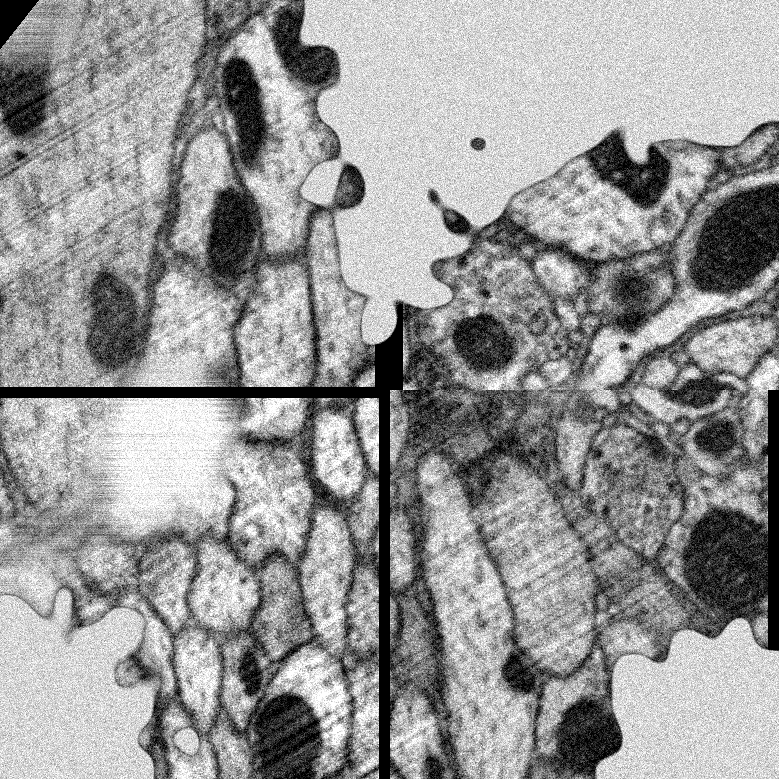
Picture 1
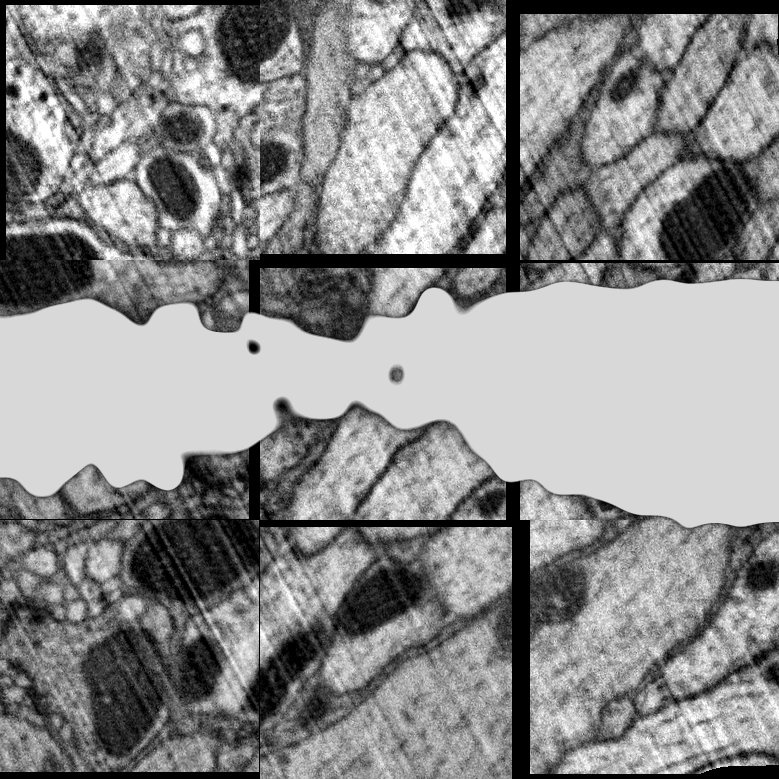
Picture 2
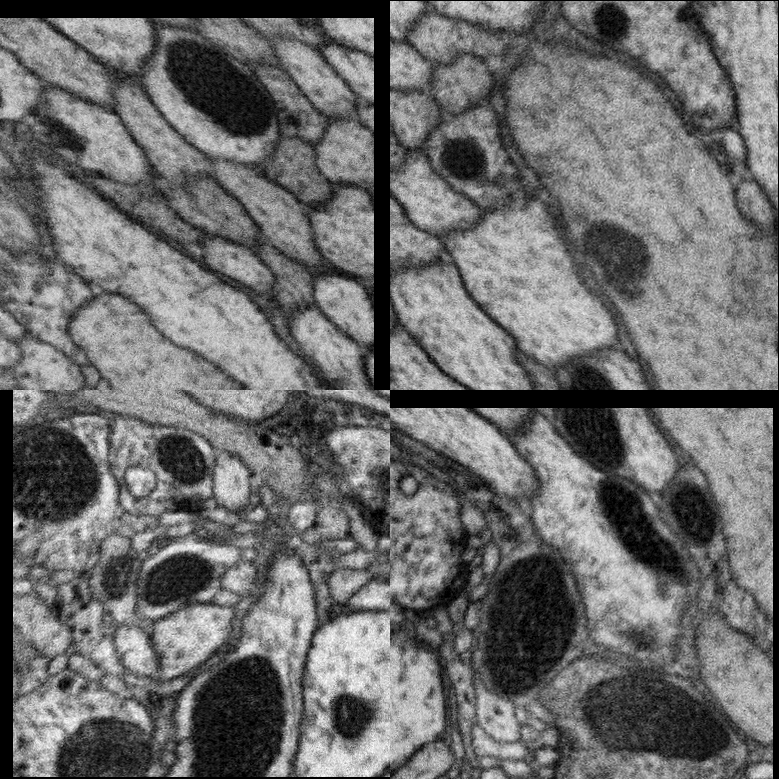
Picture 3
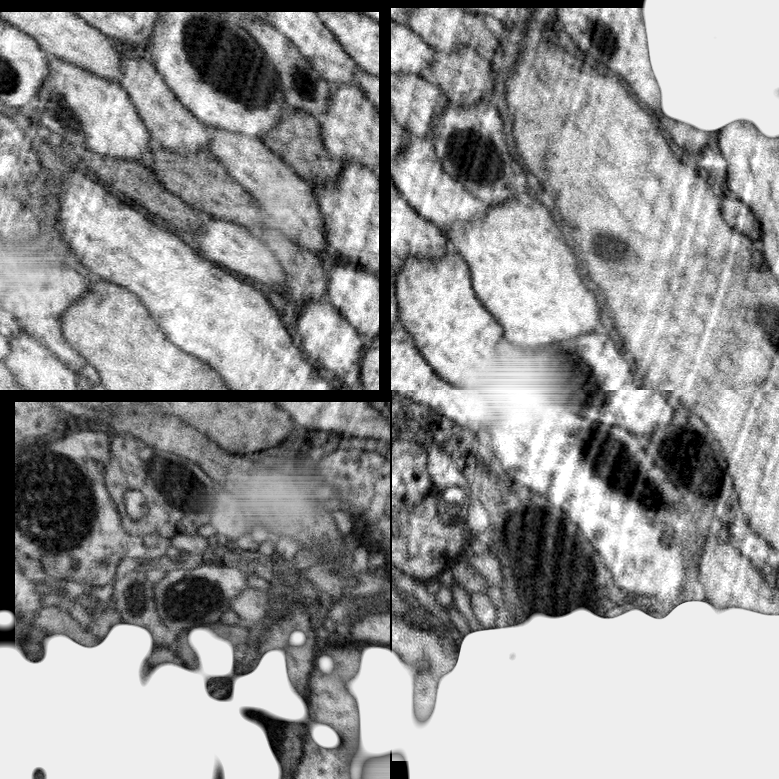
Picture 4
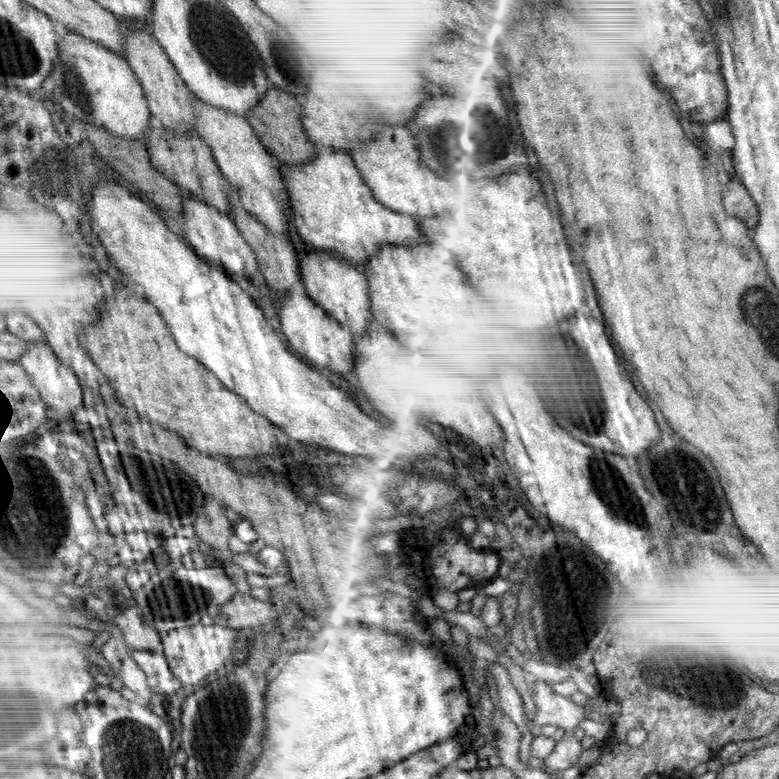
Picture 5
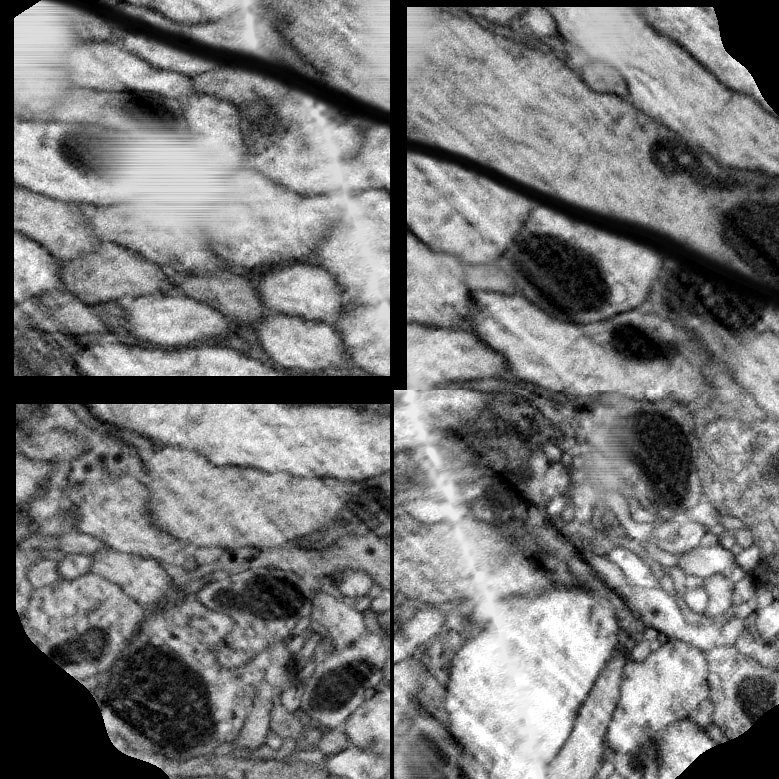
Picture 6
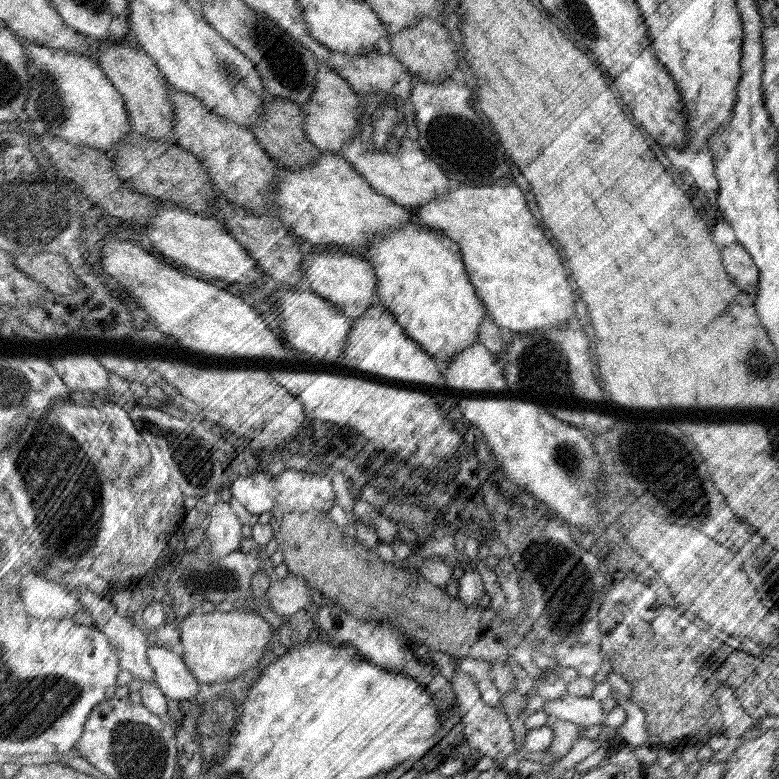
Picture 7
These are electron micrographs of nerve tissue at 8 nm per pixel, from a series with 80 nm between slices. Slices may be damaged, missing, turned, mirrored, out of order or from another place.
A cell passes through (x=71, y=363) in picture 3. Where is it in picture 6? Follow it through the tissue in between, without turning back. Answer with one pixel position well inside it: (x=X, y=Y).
(x=147, y=580)

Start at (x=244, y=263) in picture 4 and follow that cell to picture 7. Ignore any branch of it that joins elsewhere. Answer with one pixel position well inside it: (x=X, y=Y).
(x=198, y=242)

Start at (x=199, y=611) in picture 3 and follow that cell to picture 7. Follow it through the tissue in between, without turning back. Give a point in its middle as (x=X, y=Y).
(x=212, y=647)

